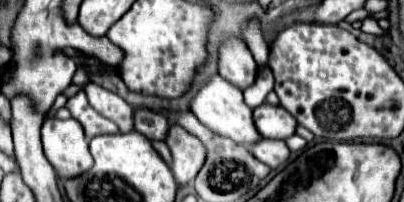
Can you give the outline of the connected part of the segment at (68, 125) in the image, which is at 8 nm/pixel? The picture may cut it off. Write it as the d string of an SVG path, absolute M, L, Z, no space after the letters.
M75 119L45 121L41 127L41 141L43 153L55 167L61 181L79 177L79 173L85 173L85 169L93 167L89 143Z

